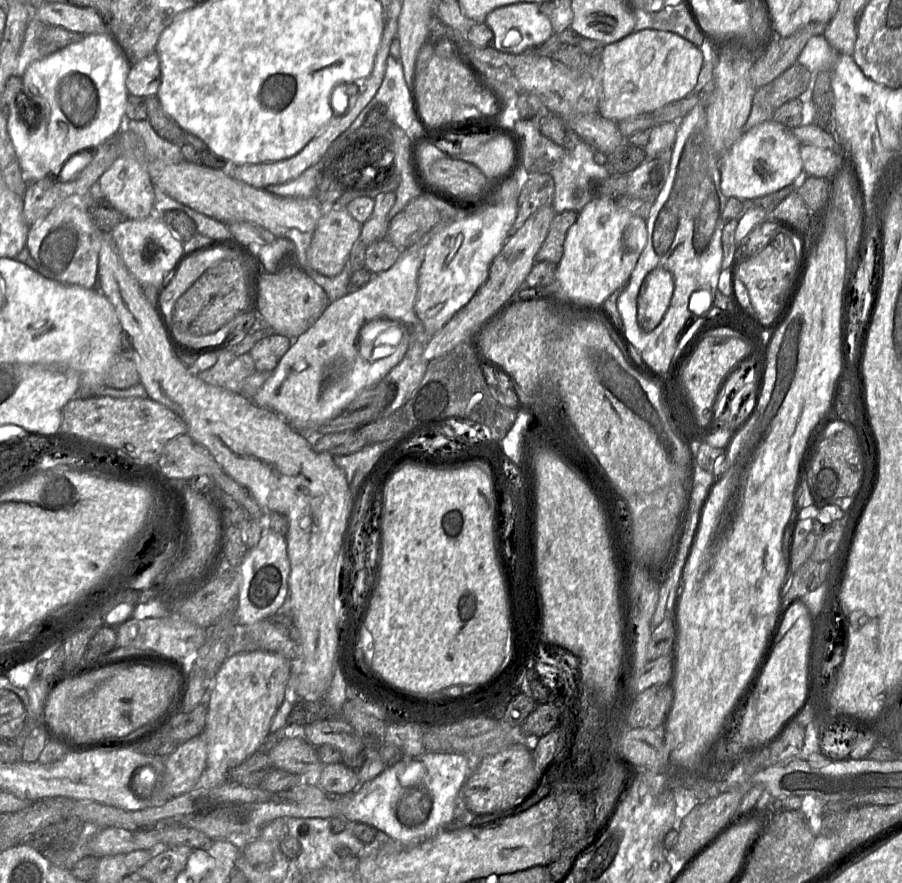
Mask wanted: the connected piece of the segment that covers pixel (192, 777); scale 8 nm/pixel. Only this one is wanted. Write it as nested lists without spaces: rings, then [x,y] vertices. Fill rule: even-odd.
[[[198,735],[165,757],[169,798],[178,797],[192,790],[206,767],[207,746]]]

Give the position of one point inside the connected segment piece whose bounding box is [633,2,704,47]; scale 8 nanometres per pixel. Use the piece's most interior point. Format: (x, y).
(676, 19)

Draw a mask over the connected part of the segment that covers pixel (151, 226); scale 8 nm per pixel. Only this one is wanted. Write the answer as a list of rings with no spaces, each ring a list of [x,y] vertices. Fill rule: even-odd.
[[[156,216],[143,220],[124,220],[111,232],[117,252],[126,268],[142,286],[153,286],[151,297],[157,299],[165,289],[181,259],[187,255],[183,243]]]

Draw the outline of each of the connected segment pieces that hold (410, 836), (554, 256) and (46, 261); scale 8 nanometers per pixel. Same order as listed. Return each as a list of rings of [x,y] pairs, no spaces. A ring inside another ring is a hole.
[[[425,752],[416,758],[403,758],[384,770],[374,779],[349,795],[348,804],[343,809],[343,817],[348,821],[362,822],[385,832],[394,841],[407,846],[426,841],[444,825],[450,822],[455,814],[456,798],[468,775],[471,775],[475,763],[464,754]]]
[[[565,211],[556,213],[547,236],[535,255],[536,262],[550,262],[557,265],[563,255],[563,244],[568,229],[575,223],[578,212]]]
[[[95,183],[86,192],[64,199],[44,219],[30,227],[26,246],[37,263],[38,273],[67,285],[97,289],[99,252],[104,235],[107,235],[90,214],[90,208],[97,201],[103,201],[103,197],[99,185]]]

